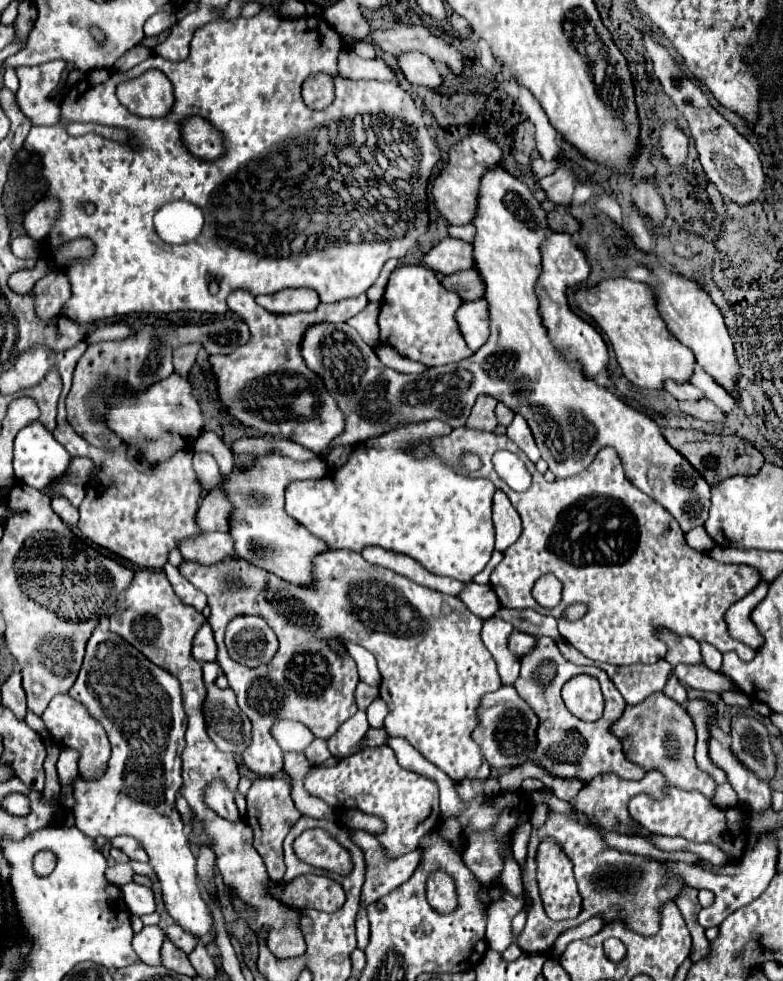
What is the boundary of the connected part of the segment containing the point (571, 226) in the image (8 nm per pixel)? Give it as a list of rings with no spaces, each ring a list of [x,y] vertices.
[[[551,211],[549,213],[549,227],[557,233],[577,233],[579,231],[579,221],[573,219],[573,215],[569,215],[567,211],[559,213],[559,211]]]

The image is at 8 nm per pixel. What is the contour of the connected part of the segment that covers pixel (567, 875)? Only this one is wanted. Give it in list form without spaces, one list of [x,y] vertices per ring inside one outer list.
[[[545,837],[545,839],[541,839],[541,843],[537,847],[537,859],[535,861],[537,861],[537,885],[539,885],[539,895],[543,899],[545,913],[553,921],[575,919],[581,911],[581,897],[577,893],[577,885],[573,879],[571,859],[563,853],[561,845],[557,845],[553,837]]]

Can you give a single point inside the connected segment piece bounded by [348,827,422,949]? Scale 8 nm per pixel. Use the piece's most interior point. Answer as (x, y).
(384, 874)

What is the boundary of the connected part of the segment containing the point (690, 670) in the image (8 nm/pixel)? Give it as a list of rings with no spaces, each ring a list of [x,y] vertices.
[[[677,665],[677,667],[673,667],[673,673],[677,675],[677,679],[681,683],[685,683],[687,687],[693,687],[693,689],[709,691],[715,695],[725,693],[725,691],[737,691],[737,687],[733,687],[733,683],[729,683],[729,679],[725,679],[721,673],[709,671],[705,665]]]

